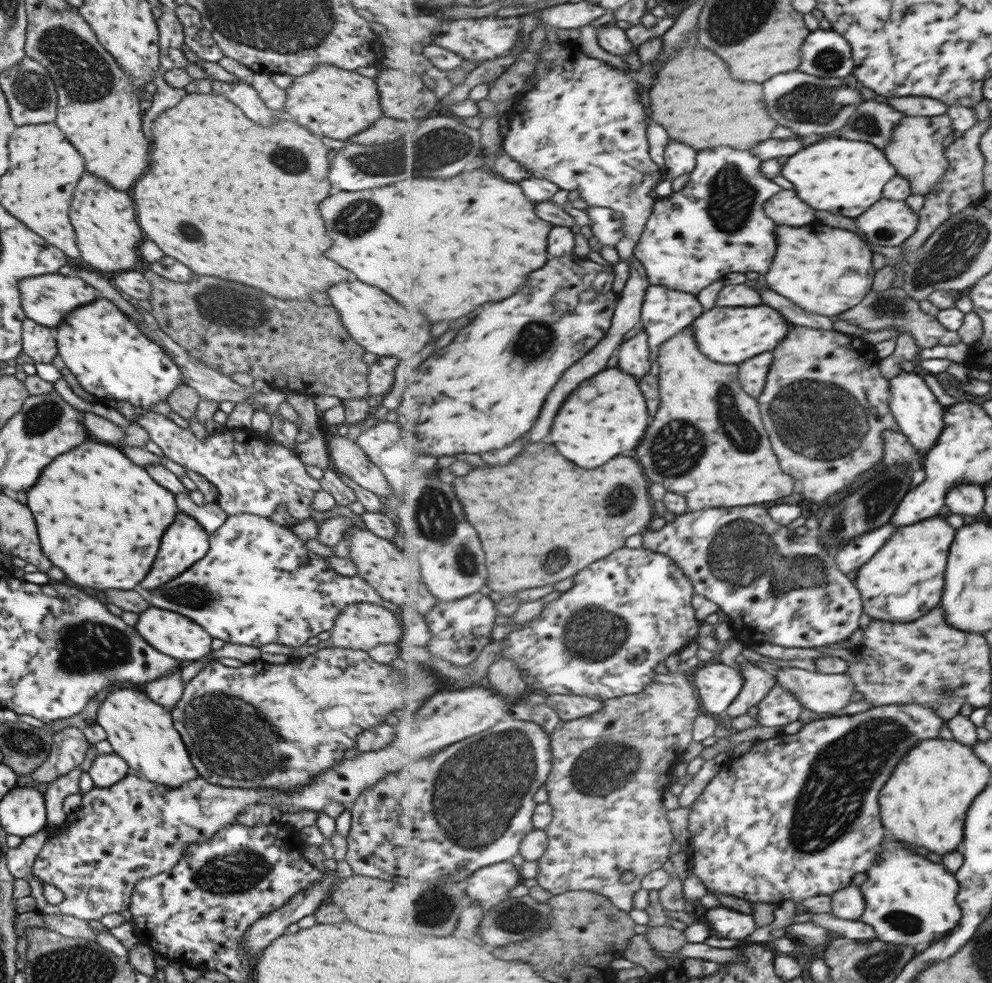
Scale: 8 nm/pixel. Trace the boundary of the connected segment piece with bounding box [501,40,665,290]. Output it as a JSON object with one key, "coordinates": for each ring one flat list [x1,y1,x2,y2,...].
{"coordinates":[[560,40,559,43,545,43,538,61,533,63,533,74,506,112,509,132,501,140,502,151,525,167,533,177,552,180,563,190,578,190,589,206,612,208,623,220,624,235,615,246,620,257,615,264,617,290,623,290,629,280,628,262,635,257,634,250,656,205,651,192,665,173,649,156,649,120,641,102,641,88,650,92,658,82,656,63,661,53,663,51,639,70,619,70,603,60,587,56,572,44]]}

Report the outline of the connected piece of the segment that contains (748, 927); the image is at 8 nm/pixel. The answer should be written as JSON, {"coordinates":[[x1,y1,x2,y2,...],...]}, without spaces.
{"coordinates":[[719,906,708,911,700,911,699,915,712,926,719,937,739,940,739,944,749,944,745,938,753,934,757,928,753,916,735,912,728,907]]}

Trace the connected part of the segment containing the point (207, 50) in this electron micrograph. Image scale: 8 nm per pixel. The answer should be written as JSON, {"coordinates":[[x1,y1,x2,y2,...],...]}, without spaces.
{"coordinates":[[185,4,176,6,174,14,182,28,182,42,185,46,200,60,217,62,223,54,200,22,199,14]]}

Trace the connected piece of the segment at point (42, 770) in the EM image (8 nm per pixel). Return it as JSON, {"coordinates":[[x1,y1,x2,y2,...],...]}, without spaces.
{"coordinates":[[75,726,64,727,61,731,57,731,53,735,52,747,46,759,31,773,27,775,17,776,17,781,14,787,35,787,37,783,50,783,54,778,67,774,72,768,79,767,83,762,85,750,88,748,88,743,81,733,81,729]]}

